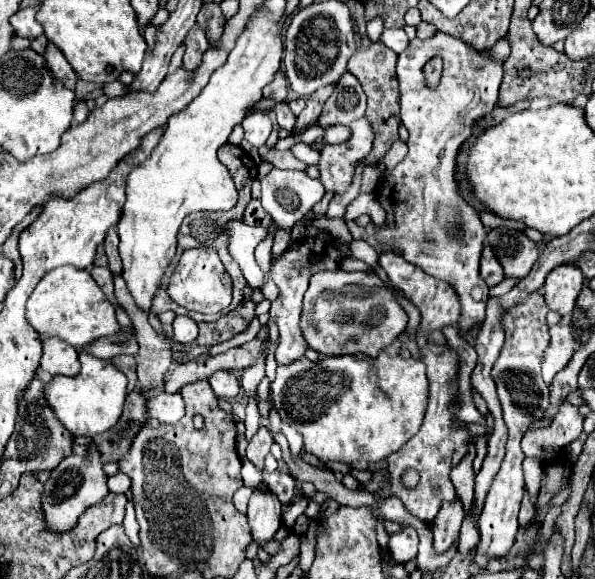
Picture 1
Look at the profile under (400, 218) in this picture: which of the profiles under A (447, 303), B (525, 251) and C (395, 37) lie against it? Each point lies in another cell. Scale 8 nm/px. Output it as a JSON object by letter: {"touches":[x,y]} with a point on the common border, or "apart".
{"A":{"touches":[437,279]},"B":{"touches":[486,236]},"C":{"touches":[404,48]}}

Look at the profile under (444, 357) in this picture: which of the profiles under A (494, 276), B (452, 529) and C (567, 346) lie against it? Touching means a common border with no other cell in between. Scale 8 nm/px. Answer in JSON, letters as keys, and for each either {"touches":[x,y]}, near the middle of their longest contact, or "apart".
{"A":"apart","B":{"touches":[440,508]},"C":"apart"}

